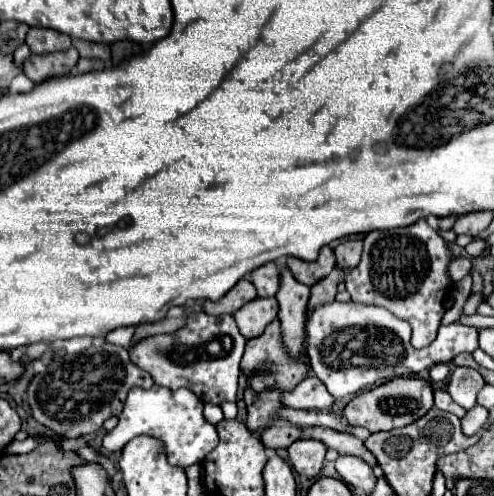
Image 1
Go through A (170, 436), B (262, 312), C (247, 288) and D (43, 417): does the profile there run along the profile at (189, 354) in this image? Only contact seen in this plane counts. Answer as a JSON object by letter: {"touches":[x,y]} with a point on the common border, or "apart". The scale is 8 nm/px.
{"A":{"touches":[181,387]},"B":{"touches":[238,328]},"C":{"touches":[216,315]},"D":{"touches":[140,367]}}

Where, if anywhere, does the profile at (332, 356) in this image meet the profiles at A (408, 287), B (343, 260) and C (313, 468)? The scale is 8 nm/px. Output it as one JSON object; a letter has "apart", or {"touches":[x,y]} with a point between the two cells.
{"A":{"touches":[401,319]},"B":"apart","C":"apart"}

